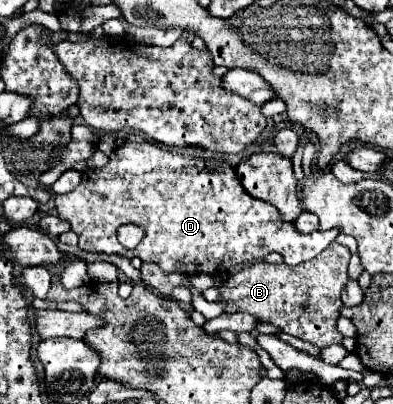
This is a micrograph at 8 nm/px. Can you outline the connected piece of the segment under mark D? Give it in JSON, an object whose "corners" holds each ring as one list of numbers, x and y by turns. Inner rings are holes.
{"corners":[[127,133,123,147,111,153,109,165,101,169,85,169,81,173,81,183,65,193,55,197,57,213,61,219,71,223,71,231,79,235,79,247,91,253,121,253,125,257,139,257,147,263,157,263,165,273,183,273,183,275,213,275,221,277,237,265,261,261,267,253,279,253,287,265,299,265,317,257,327,245,331,245,341,229,299,233,293,223,281,221,279,211,259,199,253,199,245,193,237,175,231,167,219,165,219,169,209,169,203,159,189,159,171,149,161,149,153,143,139,141,135,133],[125,223,145,227,143,241,133,249,125,249,117,241,117,229]]}

